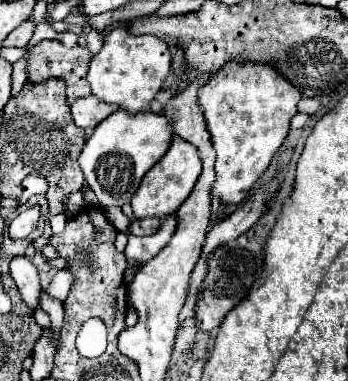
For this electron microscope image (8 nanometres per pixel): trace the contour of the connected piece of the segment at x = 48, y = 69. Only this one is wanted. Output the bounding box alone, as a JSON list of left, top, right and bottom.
[26,40,90,102]

